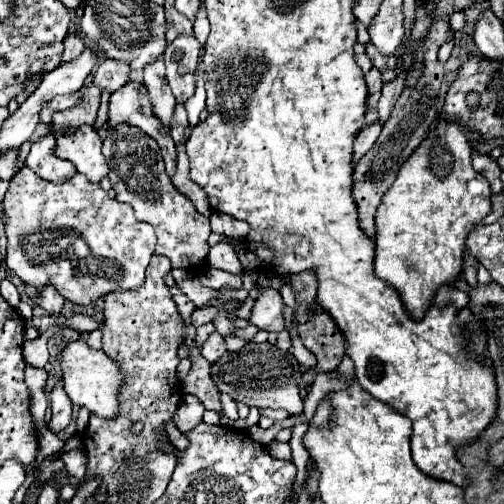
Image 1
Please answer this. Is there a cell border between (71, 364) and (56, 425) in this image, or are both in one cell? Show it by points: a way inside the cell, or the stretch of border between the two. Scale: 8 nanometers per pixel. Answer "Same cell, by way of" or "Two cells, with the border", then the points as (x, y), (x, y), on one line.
Two cells, with the border (61, 382), (63, 383), (64, 390), (66, 391), (68, 398), (70, 398), (75, 407)

